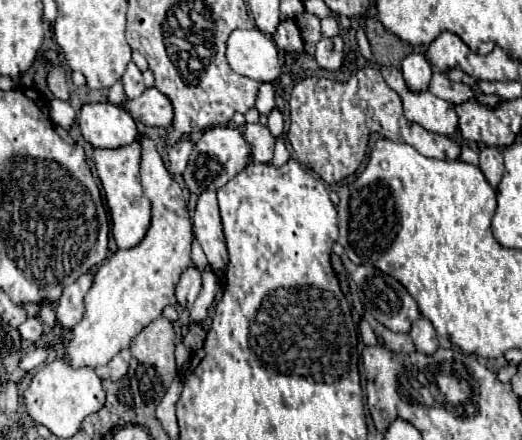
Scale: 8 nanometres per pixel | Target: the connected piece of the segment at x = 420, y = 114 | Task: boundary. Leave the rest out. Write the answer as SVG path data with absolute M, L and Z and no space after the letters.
M383 66L380 72L383 73L387 85L401 95L403 113L409 121L419 123L427 131L439 135L453 135L457 131L459 117L455 113L453 103L447 103L445 99L439 99L429 91L411 91L401 71L395 67Z

